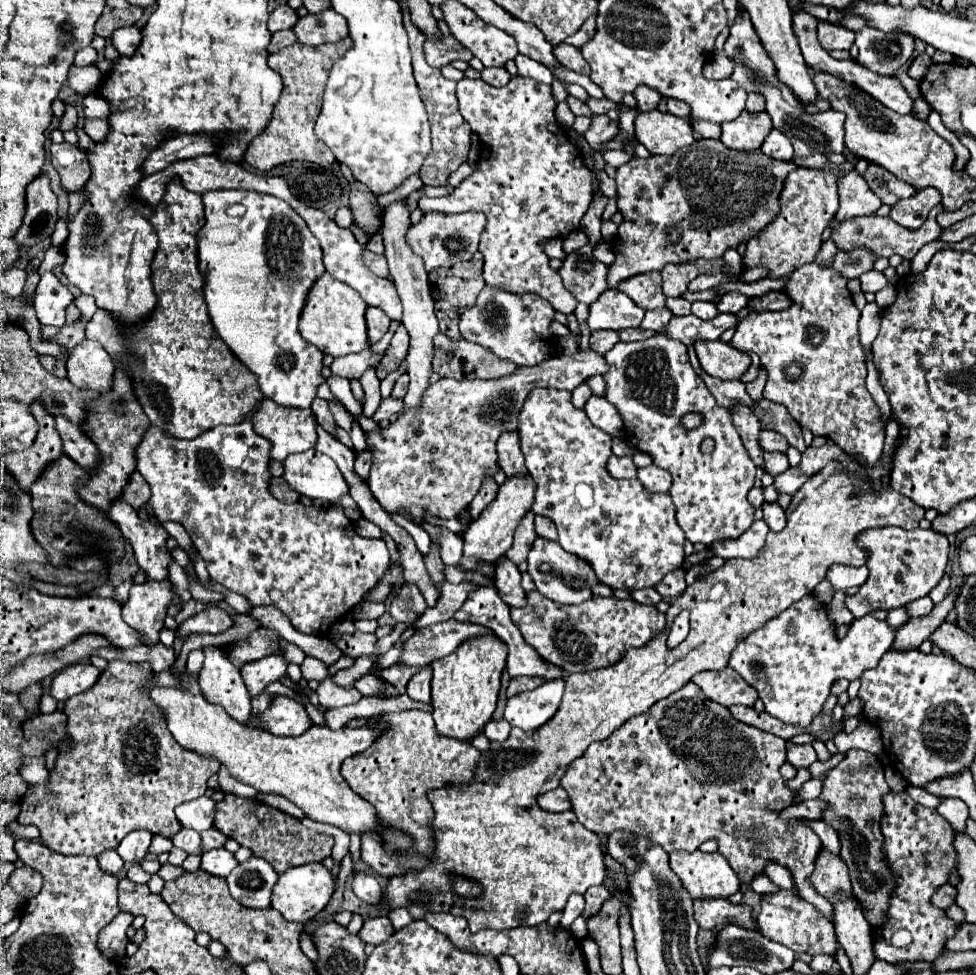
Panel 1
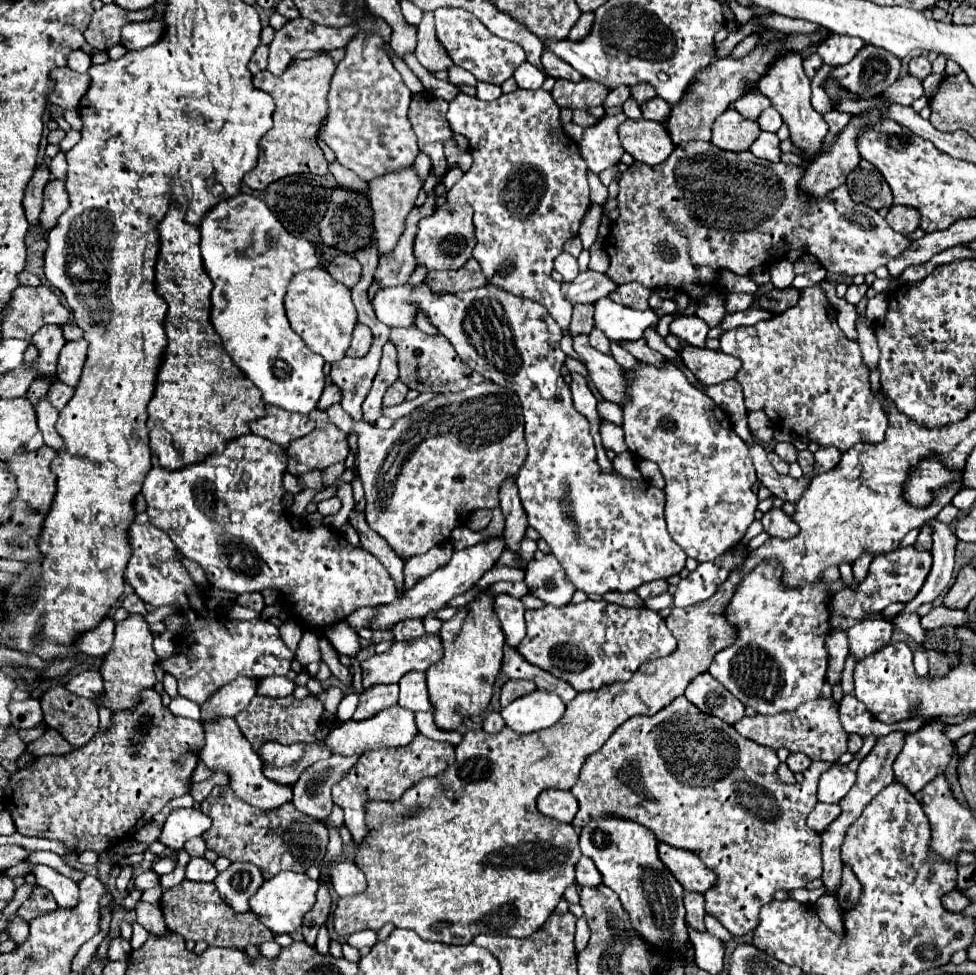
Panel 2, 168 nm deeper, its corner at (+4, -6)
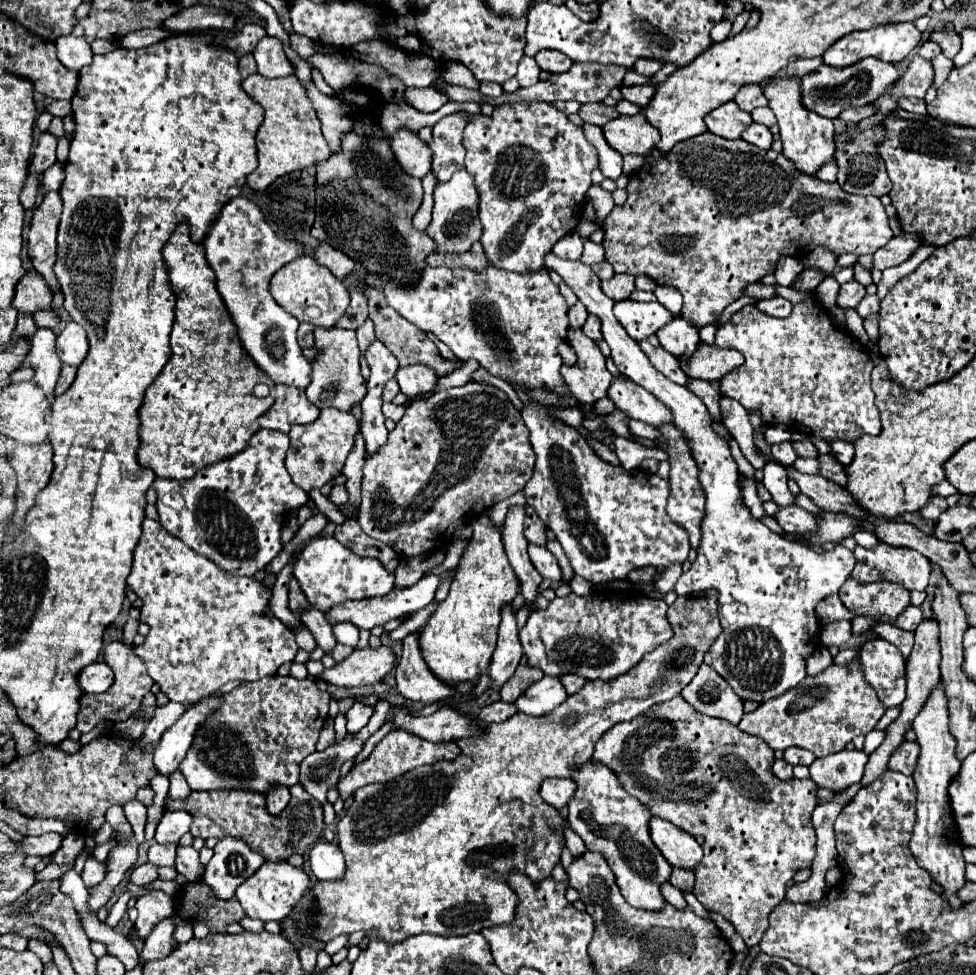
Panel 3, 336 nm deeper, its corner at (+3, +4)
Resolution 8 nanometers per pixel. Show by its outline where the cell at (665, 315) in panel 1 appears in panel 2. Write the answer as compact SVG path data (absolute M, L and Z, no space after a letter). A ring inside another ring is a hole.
M652 325L652 327L648 327L648 329L644 331L644 339L648 341L648 345L650 345L654 351L658 351L658 353L662 353L664 357L674 359L676 363L684 365L682 357L680 357L680 353L678 353L678 351L674 351L672 347L668 347L668 345L666 345L664 337L662 337L662 335L656 331L656 325Z

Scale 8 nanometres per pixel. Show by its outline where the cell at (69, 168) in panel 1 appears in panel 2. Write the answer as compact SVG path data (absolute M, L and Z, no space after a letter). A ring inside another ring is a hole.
M52 179L46 185L46 193L44 193L44 211L42 211L42 227L46 231L50 231L58 217L70 207L70 197L66 191L66 179Z

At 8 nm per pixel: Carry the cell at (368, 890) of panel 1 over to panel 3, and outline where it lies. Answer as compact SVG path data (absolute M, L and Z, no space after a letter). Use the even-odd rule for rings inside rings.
M315 843L309 851L309 867L319 881L335 881L343 877L345 859L335 843Z

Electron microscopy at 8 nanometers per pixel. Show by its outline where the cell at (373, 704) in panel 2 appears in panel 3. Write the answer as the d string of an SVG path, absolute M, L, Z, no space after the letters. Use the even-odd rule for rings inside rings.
M355 701L353 707L345 715L347 717L347 733L351 733L351 735L359 733L367 725L371 715L373 715L373 709L369 709L367 705L361 705L361 701Z

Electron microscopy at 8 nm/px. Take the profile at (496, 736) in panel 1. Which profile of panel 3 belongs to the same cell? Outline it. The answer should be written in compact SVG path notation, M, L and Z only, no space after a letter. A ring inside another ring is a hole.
M497 701L497 703L491 703L491 705L483 707L481 713L479 713L479 719L481 719L483 723L503 723L503 721L507 721L509 717L513 717L515 713L517 713L517 707L515 707L515 705Z

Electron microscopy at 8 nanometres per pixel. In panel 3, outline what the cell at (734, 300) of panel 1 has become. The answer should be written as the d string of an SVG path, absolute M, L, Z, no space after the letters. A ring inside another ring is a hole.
M753 283L753 285L749 285L749 289L745 289L745 295L751 295L755 299L771 299L771 297L777 297L777 291L775 291L775 287L769 287L763 283Z

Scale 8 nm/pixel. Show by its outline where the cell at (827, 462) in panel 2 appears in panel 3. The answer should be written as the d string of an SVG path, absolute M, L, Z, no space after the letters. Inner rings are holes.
M833 441L833 443L831 443L831 449L833 449L833 455L837 457L839 463L849 465L849 463L853 461L853 453L855 453L853 443L847 443L847 441Z

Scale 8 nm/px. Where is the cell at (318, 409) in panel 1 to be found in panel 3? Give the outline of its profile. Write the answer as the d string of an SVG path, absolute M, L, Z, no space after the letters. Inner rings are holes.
M333 407L321 409L319 419L309 425L293 425L293 429L289 431L291 447L285 459L285 467L293 483L301 487L305 493L309 493L311 489L321 489L325 483L341 475L345 459L355 445L357 433L359 433L359 421L355 419L355 415Z

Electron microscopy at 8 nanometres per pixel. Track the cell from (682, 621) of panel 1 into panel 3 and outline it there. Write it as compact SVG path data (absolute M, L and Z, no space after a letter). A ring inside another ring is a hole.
M607 591L599 597L579 597L575 593L569 593L567 597L559 599L555 597L547 609L535 611L529 615L527 625L521 629L521 645L523 653L527 655L527 663L531 667L539 667L545 675L567 675L575 673L579 677L585 677L589 681L601 679L611 681L623 673L627 673L631 667L635 667L645 653L653 651L661 643L669 641L673 631L667 621L667 603L663 599L651 599L641 593L623 593L623 591Z

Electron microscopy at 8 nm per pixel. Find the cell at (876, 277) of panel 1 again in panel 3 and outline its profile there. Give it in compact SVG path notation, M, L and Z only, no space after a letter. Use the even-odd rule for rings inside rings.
M849 281L845 285L841 285L839 289L839 295L837 295L837 305L841 305L843 309L845 307L857 307L859 301L865 297L865 287L859 285L857 281Z

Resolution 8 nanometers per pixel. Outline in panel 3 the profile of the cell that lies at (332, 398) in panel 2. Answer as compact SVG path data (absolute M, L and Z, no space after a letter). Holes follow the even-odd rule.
M315 329L315 345L317 349L317 359L311 361L311 383L307 385L305 393L307 399L319 407L335 407L339 411L351 411L357 403L361 403L361 399L367 393L367 385L365 379L361 377L359 371L359 345L357 345L357 337L355 331L345 331L345 329Z

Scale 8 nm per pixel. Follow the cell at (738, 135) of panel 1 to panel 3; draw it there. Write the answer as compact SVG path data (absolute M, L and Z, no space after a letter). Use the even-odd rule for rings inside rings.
M735 101L723 103L717 109L713 109L705 117L705 125L713 135L725 137L725 139L739 139L741 133L753 123L751 115L741 111Z

